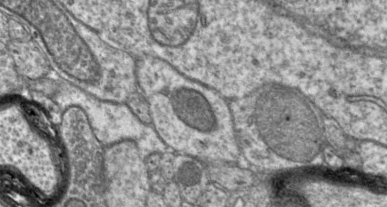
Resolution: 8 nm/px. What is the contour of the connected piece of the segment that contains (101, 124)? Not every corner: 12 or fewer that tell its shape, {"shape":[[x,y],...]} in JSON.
{"shape":[[57,79],[51,97],[62,111],[87,115],[104,147],[136,143],[144,160],[170,150],[126,103],[97,99]]}

